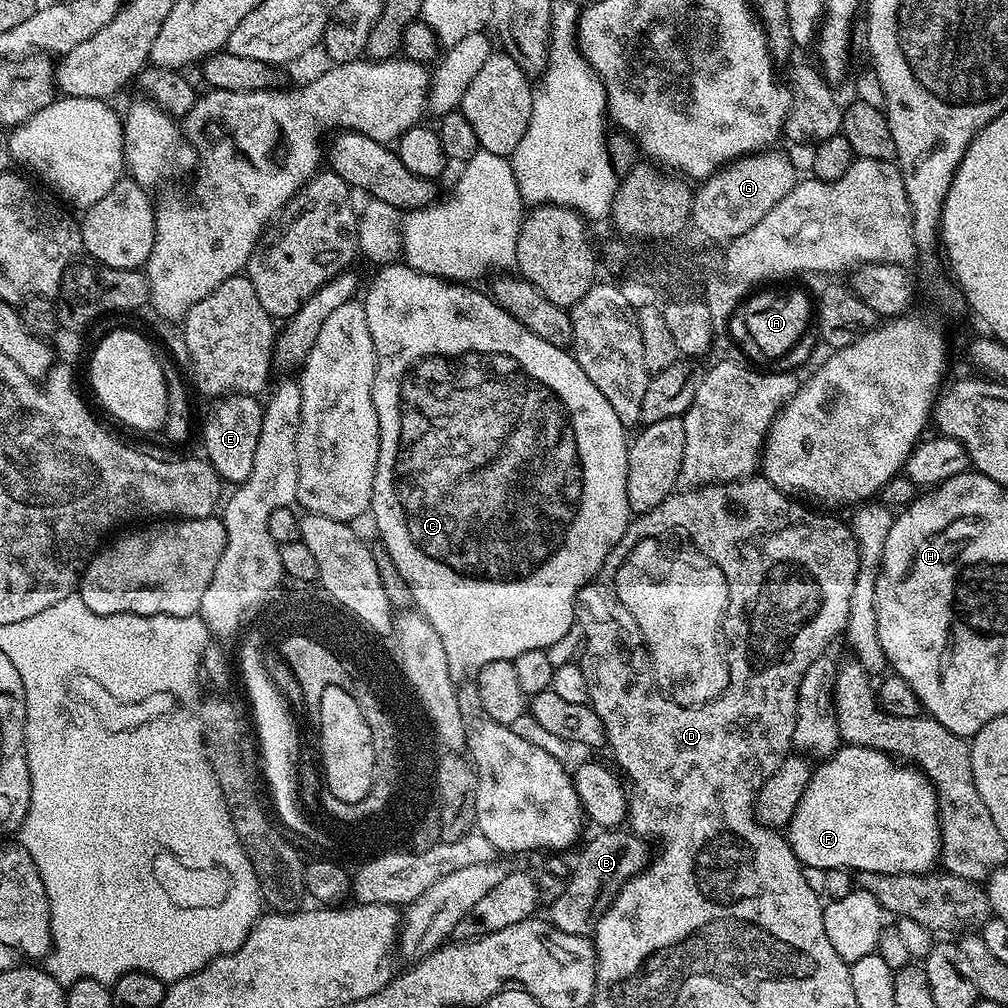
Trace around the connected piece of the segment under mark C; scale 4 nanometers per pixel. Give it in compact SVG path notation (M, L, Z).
M404 262L385 264L379 269L380 272L368 284L368 293L362 296L362 303L366 310L366 322L370 325L370 338L374 338L374 350L376 351L376 369L374 370L374 386L372 397L374 398L374 410L378 414L378 426L380 427L380 449L378 450L378 466L374 474L374 486L372 487L372 506L370 516L376 519L376 528L380 531L379 543L390 550L390 558L394 558L394 566L398 566L398 574L406 578L406 582L412 591L412 604L425 620L428 620L434 630L438 630L438 638L442 638L442 646L446 650L446 662L450 666L450 676L456 676L456 680L468 680L476 668L484 668L490 662L499 660L516 660L518 654L526 650L538 650L539 648L551 649L551 644L556 644L571 628L574 628L574 613L572 601L576 598L576 592L589 580L596 579L600 574L600 567L604 559L610 554L610 550L621 540L630 528L630 509L626 498L626 470L628 469L628 445L629 437L622 422L618 422L618 414L610 407L610 402L602 395L602 390L586 378L586 370L578 366L571 351L550 346L550 342L542 342L538 334L534 334L522 322L518 322L502 306L498 306L487 291L479 292L476 286L469 286L464 282L453 282L440 279L436 276L428 276L416 269L409 268Z

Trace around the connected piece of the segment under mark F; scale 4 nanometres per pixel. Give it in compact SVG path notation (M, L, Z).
M849 744L836 749L833 756L815 765L810 782L798 802L798 810L794 810L794 818L787 826L786 839L792 847L792 852L800 859L804 868L846 868L853 873L881 872L882 874L918 874L931 872L940 860L940 813L936 811L936 791L932 789L932 781L925 778L924 773L905 766L901 761L891 757L886 752L879 752L876 748L863 748Z

